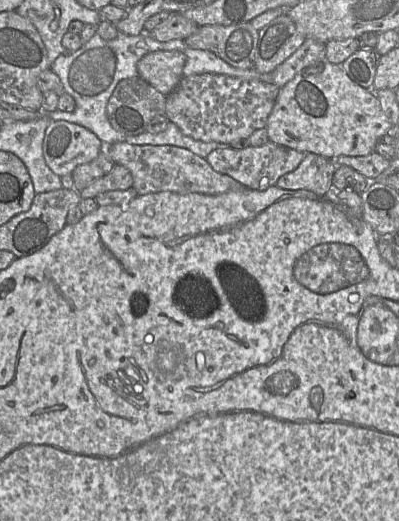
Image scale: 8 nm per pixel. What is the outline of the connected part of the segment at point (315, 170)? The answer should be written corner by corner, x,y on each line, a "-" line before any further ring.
305,153
300,165
282,175
276,185
287,190
309,190
317,195
330,195
333,192
333,175
336,169
334,160
314,153

